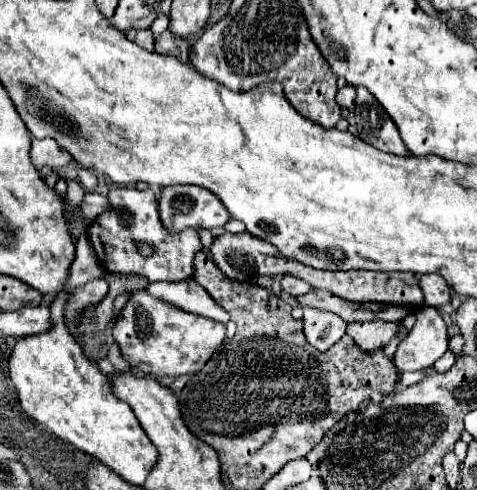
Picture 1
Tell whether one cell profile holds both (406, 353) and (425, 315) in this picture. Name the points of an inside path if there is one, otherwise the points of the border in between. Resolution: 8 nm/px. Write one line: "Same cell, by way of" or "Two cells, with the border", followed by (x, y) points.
Same cell, by way of (416, 335)

